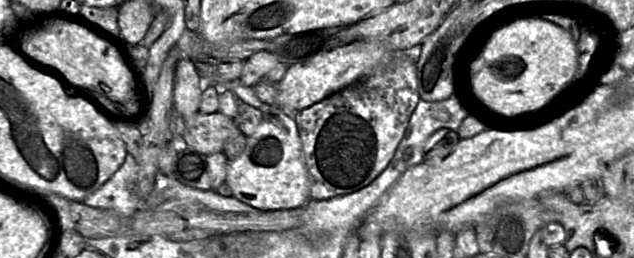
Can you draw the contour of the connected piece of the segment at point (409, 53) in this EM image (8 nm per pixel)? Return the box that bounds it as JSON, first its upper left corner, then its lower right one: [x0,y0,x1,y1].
[294,48,420,199]

